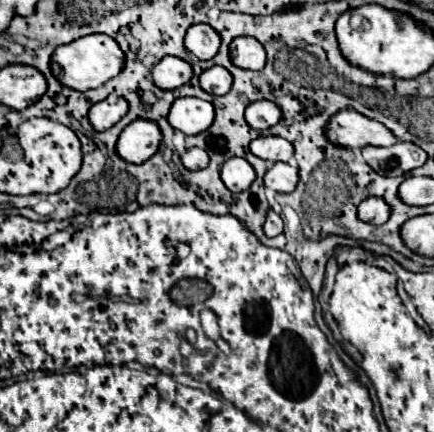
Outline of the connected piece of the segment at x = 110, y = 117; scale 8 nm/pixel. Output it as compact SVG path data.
M111 94L89 108L89 122L95 132L103 132L109 130L113 124L117 124L121 116L127 114L127 110L129 110L127 102L121 96Z

